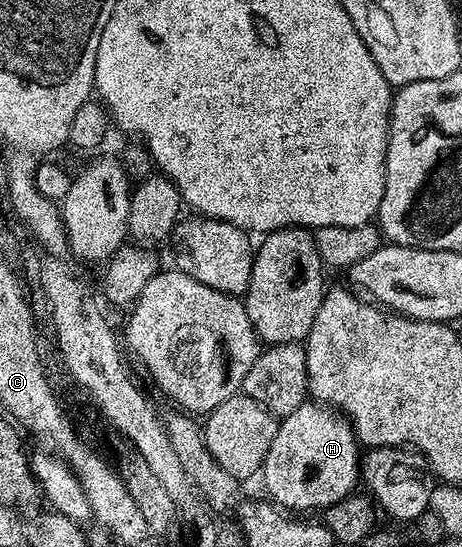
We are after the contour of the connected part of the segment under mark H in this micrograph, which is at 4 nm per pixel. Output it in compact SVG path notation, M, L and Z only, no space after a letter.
M306 399L279 420L262 469L266 473L266 489L275 506L286 511L324 511L355 492L354 484L357 486L360 481L360 442L353 425L339 410Z

